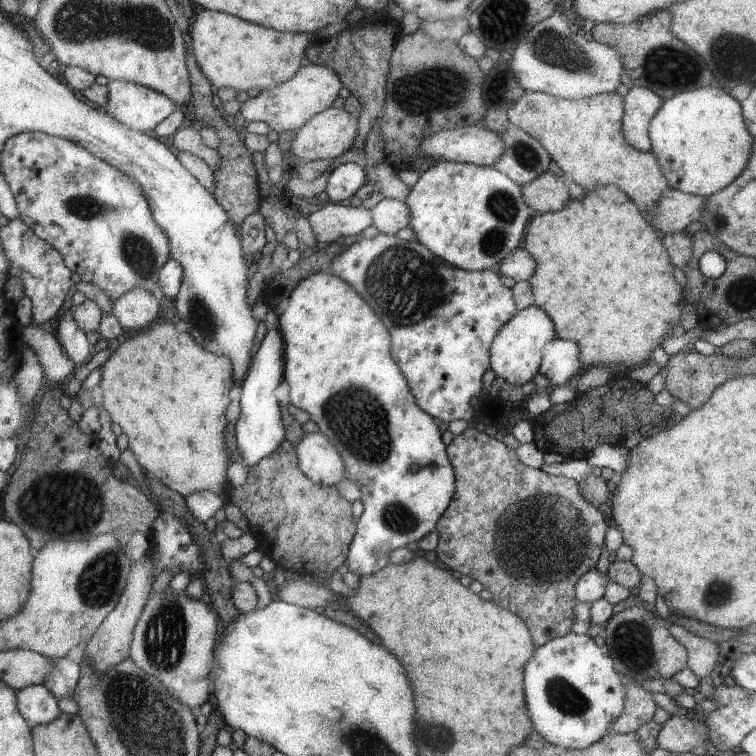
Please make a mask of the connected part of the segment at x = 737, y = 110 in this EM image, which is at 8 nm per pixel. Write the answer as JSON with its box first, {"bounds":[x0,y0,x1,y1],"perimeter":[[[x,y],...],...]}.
{"bounds":[650,86,755,196],"perimeter":[[[706,86],[680,92],[671,99],[663,100],[663,107],[656,112],[650,127],[651,152],[658,158],[664,177],[670,189],[702,196],[715,195],[714,192],[726,188],[734,182],[742,170],[751,163],[750,154],[754,151],[755,139],[748,132],[740,102],[725,92],[722,87]]]}

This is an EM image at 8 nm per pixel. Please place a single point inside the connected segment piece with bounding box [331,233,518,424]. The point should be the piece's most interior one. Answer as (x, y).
(444, 319)

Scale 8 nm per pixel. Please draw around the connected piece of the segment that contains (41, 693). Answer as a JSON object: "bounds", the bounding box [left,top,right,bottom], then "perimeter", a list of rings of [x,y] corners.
{"bounds":[19,684,61,728],"perimeter":[[[34,684],[19,691],[20,711],[33,728],[38,724],[52,724],[58,718],[61,714],[58,701],[46,684]]]}

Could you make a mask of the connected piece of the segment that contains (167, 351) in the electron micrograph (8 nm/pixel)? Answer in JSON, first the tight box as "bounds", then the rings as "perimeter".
{"bounds":[95,318,232,498],"perimeter":[[[163,318],[162,320],[164,322],[158,322],[152,328],[143,329],[142,333],[133,334],[131,337],[128,336],[125,341],[119,340],[112,344],[114,352],[106,363],[101,366],[102,379],[95,391],[95,396],[99,404],[102,405],[102,408],[108,412],[112,423],[116,423],[122,427],[123,434],[128,436],[129,448],[134,453],[136,460],[144,472],[158,478],[164,486],[176,491],[183,498],[200,490],[210,490],[215,494],[224,495],[222,490],[226,486],[226,468],[228,468],[228,462],[230,462],[228,454],[226,454],[226,446],[224,446],[224,432],[226,432],[226,424],[229,423],[226,420],[224,412],[226,412],[226,408],[230,404],[228,392],[232,390],[232,362],[228,356],[224,358],[224,356],[214,356],[214,354],[206,352],[206,348],[200,345],[199,342],[196,344],[190,334],[176,332],[176,328],[174,328],[175,324],[172,324],[172,322],[168,324]]]}

